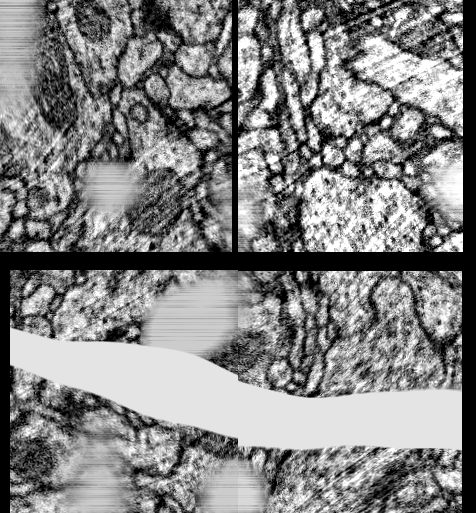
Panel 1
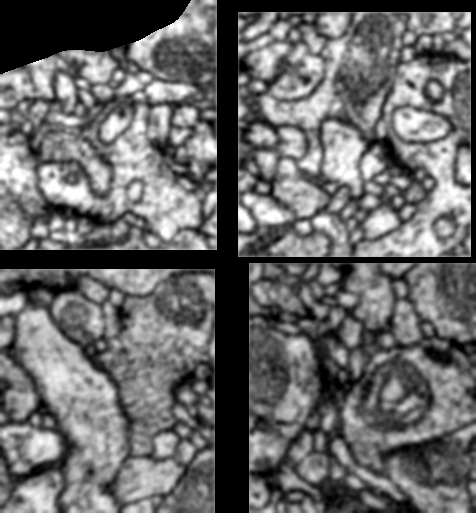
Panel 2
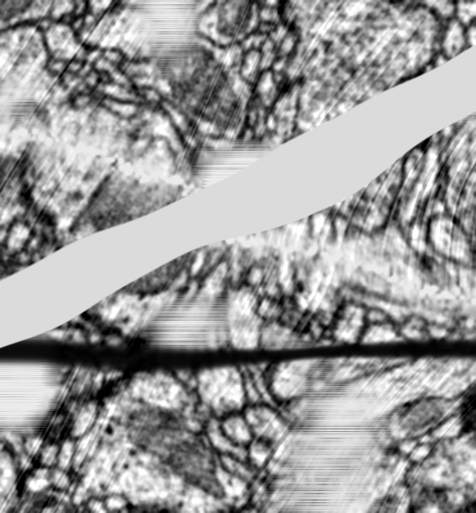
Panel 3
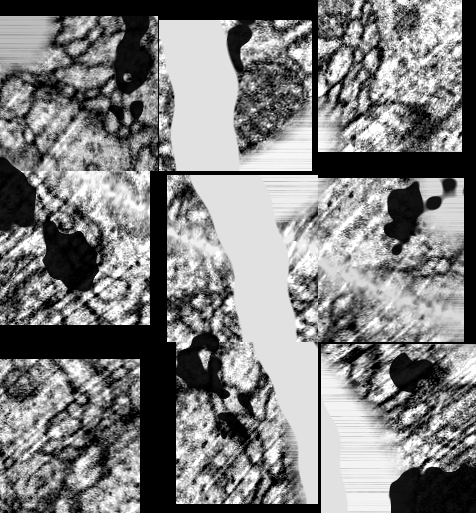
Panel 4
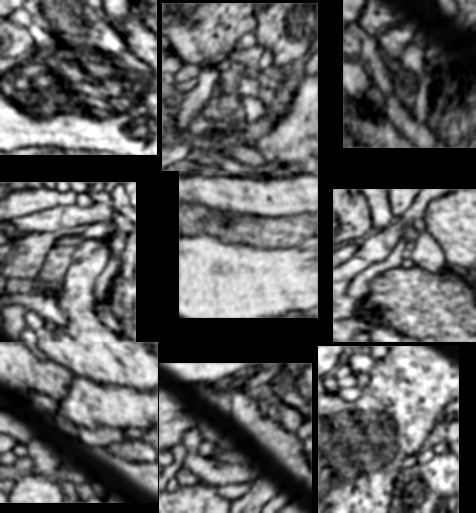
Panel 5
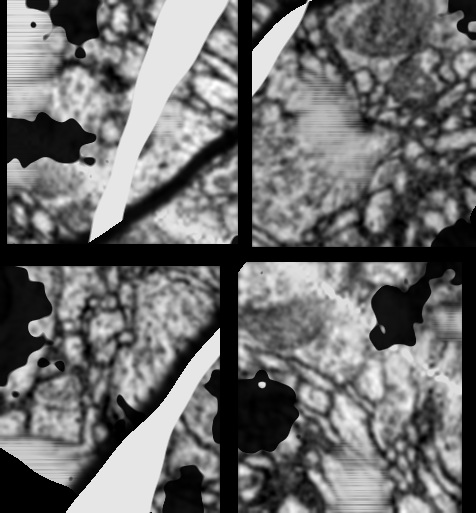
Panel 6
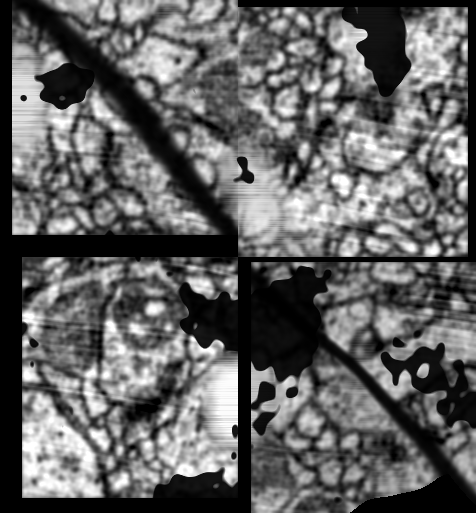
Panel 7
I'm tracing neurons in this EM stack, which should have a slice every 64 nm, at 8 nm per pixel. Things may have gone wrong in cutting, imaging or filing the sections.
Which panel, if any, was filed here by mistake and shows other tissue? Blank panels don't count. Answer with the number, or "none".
5

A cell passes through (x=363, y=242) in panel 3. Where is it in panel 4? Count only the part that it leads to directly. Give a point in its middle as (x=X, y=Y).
(x=367, y=217)

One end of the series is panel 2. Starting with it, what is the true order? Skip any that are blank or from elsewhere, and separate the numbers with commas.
2, 7, 3, 6, 1, 4

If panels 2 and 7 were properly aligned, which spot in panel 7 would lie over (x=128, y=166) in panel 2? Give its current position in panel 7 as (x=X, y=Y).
(x=364, y=184)

